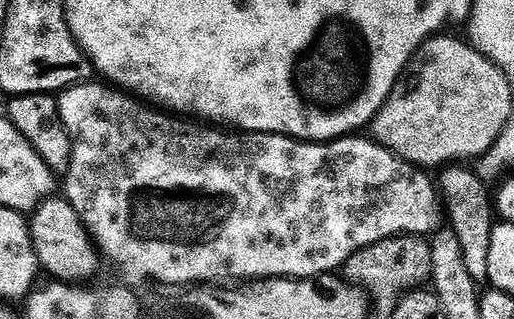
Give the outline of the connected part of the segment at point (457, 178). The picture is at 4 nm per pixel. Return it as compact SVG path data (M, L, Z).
M450 164L436 178L436 186L440 198L446 201L446 214L450 217L449 229L456 232L456 240L460 240L460 248L464 252L464 265L468 267L468 276L477 284L489 283L488 276L488 244L492 240L492 232L496 225L496 210L492 205L492 196L486 192L483 179L473 174L466 164Z

